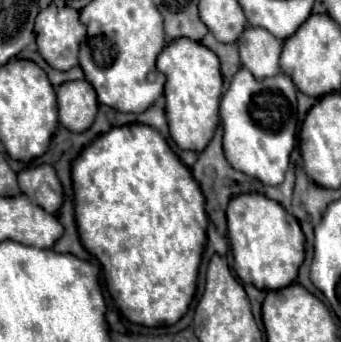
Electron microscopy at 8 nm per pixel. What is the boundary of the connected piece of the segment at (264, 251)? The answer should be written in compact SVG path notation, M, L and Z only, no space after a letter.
M258 192L236 194L228 204L226 218L228 240L234 254L234 272L242 284L254 284L260 290L278 290L296 280L298 268L304 262L304 234L298 220L288 216L278 202Z

